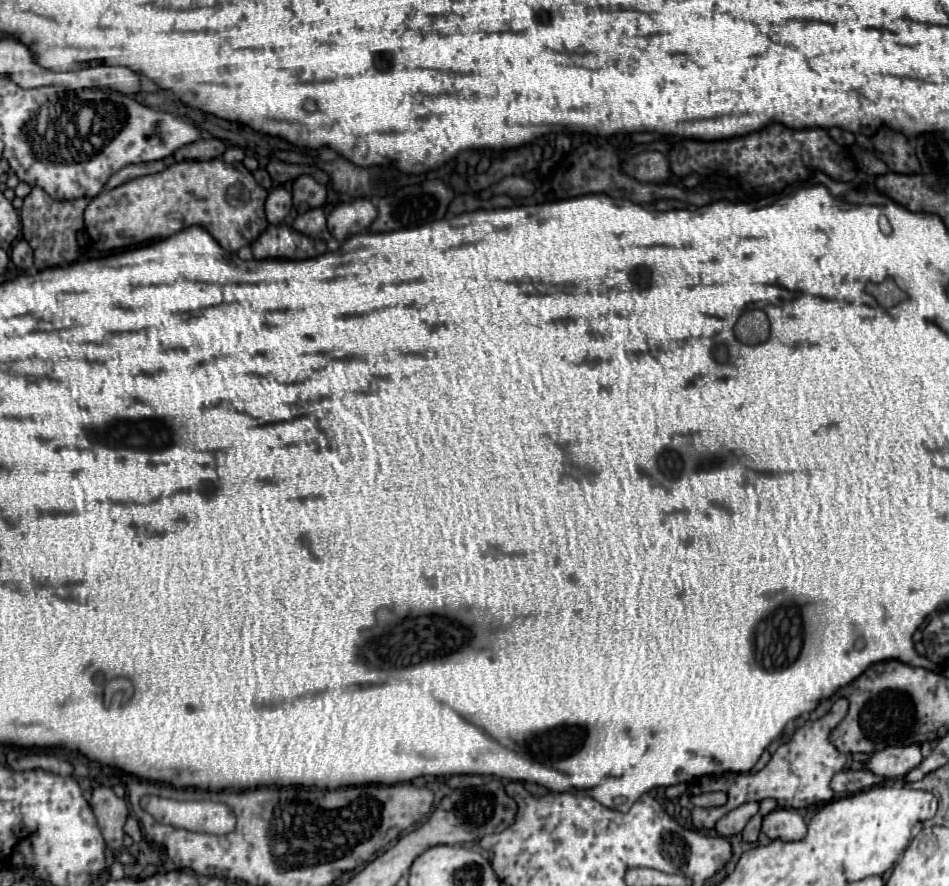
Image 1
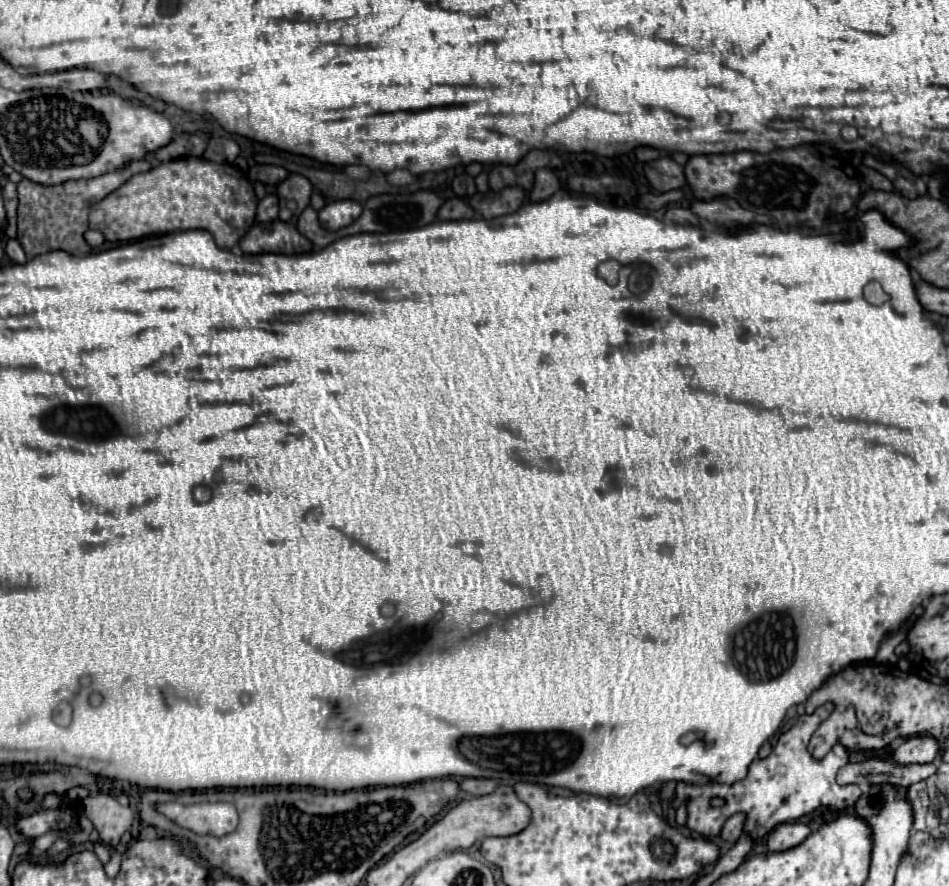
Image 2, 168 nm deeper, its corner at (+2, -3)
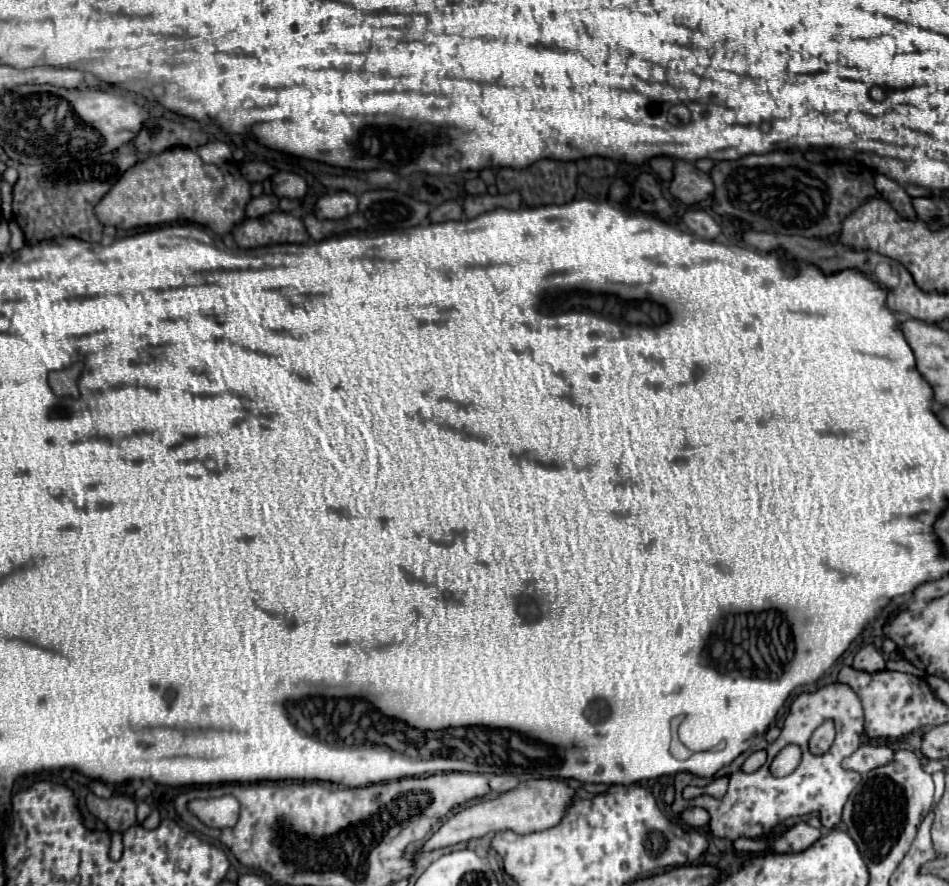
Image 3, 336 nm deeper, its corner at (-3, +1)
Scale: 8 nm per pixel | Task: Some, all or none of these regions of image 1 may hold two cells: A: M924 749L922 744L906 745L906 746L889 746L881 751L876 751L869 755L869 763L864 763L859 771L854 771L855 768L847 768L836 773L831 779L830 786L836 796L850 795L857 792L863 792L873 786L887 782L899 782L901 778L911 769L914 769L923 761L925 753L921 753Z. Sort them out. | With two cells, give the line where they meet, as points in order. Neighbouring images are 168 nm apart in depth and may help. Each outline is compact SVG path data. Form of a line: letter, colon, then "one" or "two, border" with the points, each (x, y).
A: two, border (864, 766), (876, 774), (887, 781)

